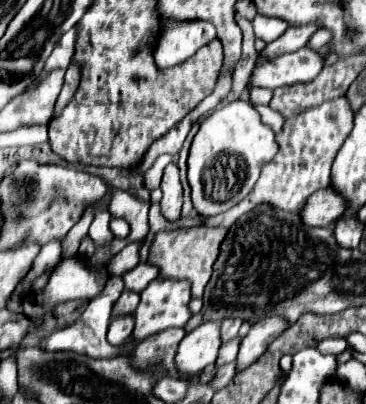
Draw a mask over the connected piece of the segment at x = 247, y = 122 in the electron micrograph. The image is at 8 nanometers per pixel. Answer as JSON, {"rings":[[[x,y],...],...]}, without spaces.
{"rings":[[[236,100],[214,110],[200,122],[188,156],[188,182],[196,212],[214,216],[238,204],[254,188],[262,166],[272,160],[276,150],[276,134],[270,126],[262,124],[252,102]]]}

